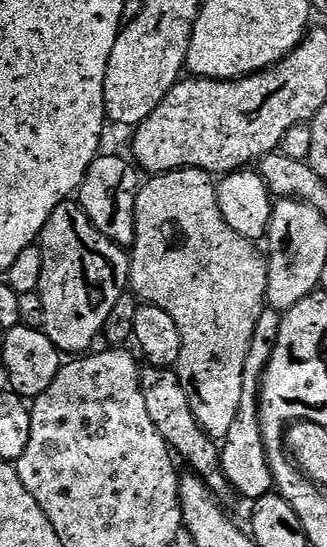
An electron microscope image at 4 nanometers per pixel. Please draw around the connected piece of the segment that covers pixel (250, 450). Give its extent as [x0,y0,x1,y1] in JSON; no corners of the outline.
[222,306,282,503]

